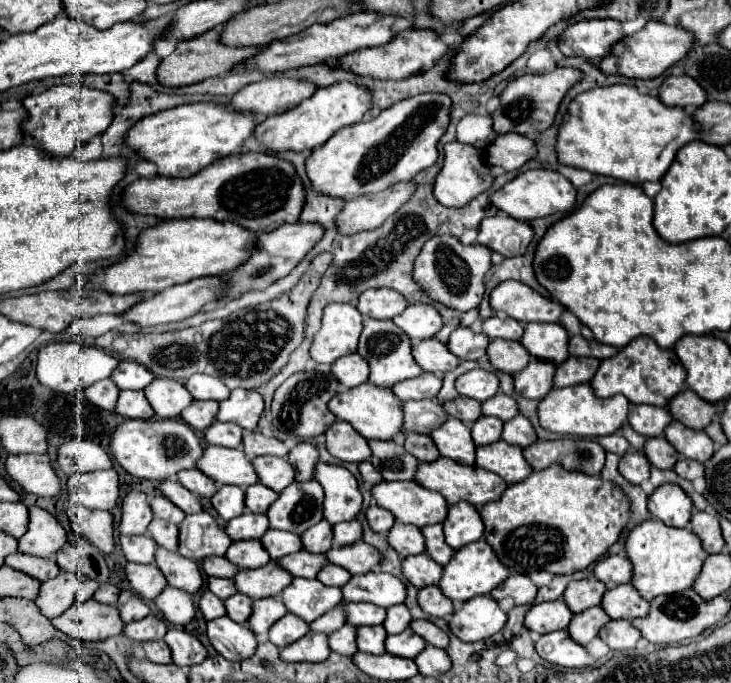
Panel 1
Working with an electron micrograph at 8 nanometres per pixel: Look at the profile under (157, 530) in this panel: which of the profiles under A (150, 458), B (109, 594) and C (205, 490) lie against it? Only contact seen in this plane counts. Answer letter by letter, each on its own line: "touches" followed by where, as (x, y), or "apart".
A: apart
B: apart
C: apart

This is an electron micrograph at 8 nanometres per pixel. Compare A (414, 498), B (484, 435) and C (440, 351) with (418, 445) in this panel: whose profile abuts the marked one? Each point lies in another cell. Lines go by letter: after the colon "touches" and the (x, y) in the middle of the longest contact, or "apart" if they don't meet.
A: apart
B: apart
C: apart

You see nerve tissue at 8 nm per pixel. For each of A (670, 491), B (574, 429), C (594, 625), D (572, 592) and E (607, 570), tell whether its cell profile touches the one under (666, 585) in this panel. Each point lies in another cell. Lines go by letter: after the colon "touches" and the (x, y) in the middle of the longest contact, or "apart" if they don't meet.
A: touches (668, 524)
B: apart
C: apart
D: apart
E: touches (632, 566)

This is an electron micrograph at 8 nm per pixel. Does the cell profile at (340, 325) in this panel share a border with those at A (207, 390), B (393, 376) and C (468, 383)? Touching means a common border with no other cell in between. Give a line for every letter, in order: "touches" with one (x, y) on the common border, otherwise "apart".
A: apart
B: touches (360, 334)
C: apart

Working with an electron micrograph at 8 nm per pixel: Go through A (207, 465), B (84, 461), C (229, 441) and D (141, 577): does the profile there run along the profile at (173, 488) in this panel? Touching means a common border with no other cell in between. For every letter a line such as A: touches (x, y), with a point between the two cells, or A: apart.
A: apart
B: apart
C: apart
D: apart

